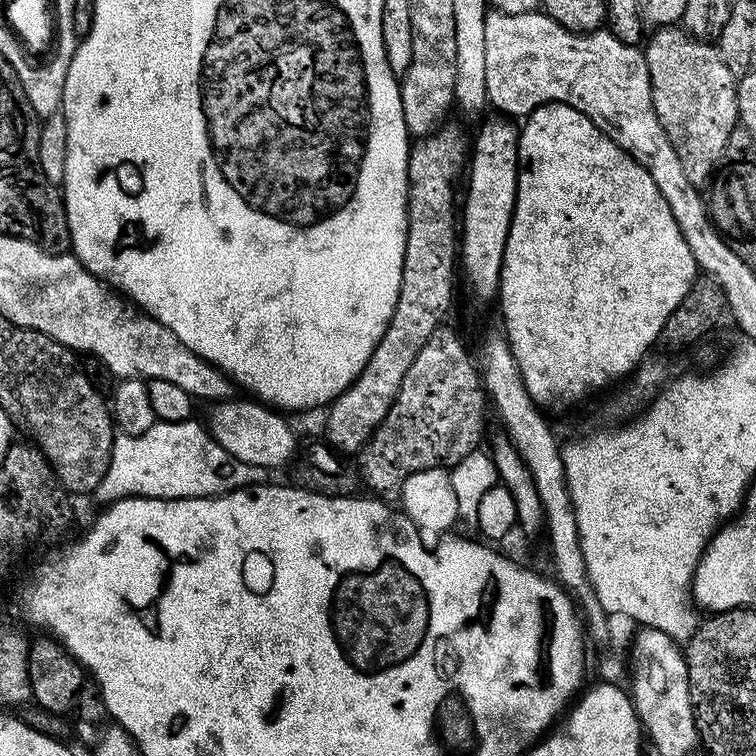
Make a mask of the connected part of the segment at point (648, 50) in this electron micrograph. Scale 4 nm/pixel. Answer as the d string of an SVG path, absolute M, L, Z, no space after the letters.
M665 26L655 29L651 35L642 51L646 70L650 70L654 114L658 114L658 122L662 122L666 138L670 138L670 146L674 146L674 154L678 154L686 178L697 186L707 185L726 150L730 134L738 126L738 78L730 66L722 62L715 43L695 40L683 27Z

